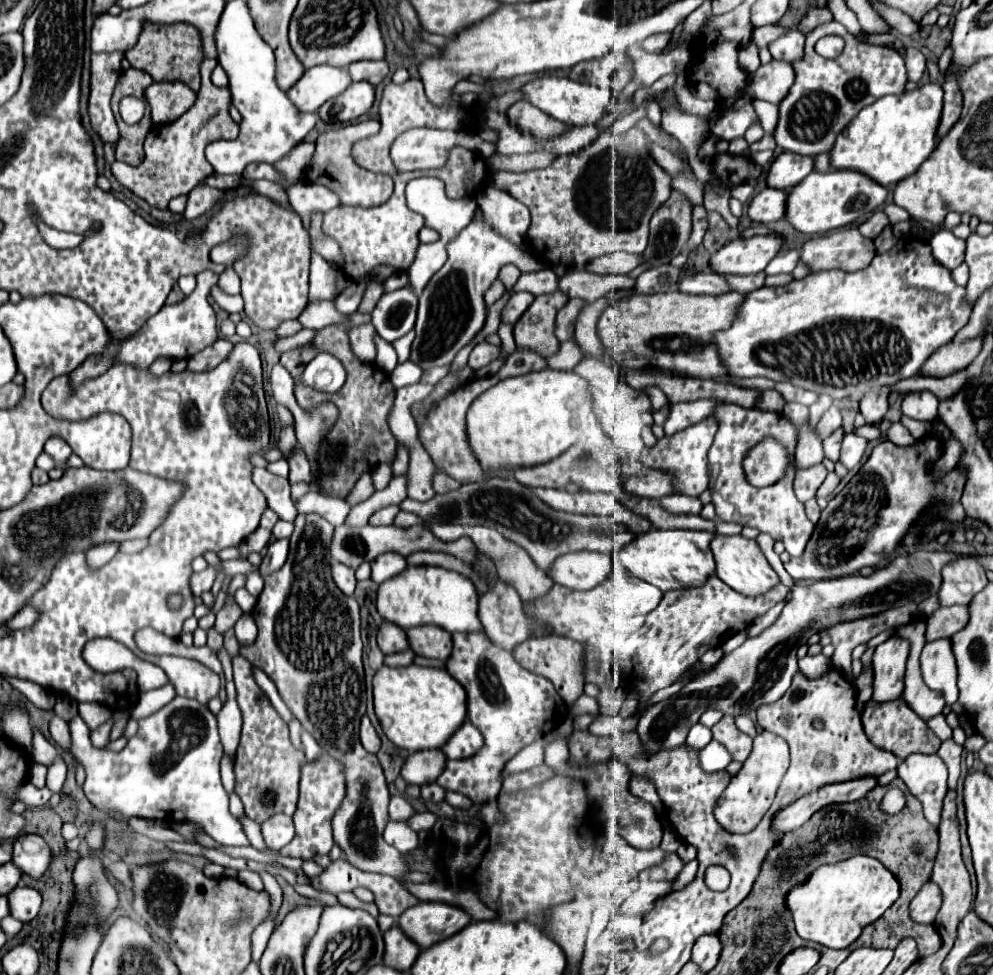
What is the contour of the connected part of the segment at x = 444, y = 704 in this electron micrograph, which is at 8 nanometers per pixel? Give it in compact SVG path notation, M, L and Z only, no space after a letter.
M382 667L374 675L374 709L384 735L410 753L442 749L442 745L466 721L466 691L448 675L434 667Z

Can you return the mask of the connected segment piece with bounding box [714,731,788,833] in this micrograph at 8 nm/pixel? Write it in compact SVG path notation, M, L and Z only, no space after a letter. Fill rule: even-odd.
M760 731L754 739L748 759L742 763L742 769L736 775L732 775L728 787L718 799L718 805L714 809L716 821L730 833L752 831L760 823L764 813L770 809L786 769L788 769L788 743L774 733Z

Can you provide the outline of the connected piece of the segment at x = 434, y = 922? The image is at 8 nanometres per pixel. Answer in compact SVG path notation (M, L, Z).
M420 901L398 919L404 933L414 939L414 943L420 943L422 949L452 937L470 921L472 917L464 909L440 901Z

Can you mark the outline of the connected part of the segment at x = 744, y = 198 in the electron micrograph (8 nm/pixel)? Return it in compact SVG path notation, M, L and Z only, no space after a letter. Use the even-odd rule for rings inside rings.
M743 183L731 189L731 196L740 200L741 203L748 202L753 196L754 188L750 183Z

